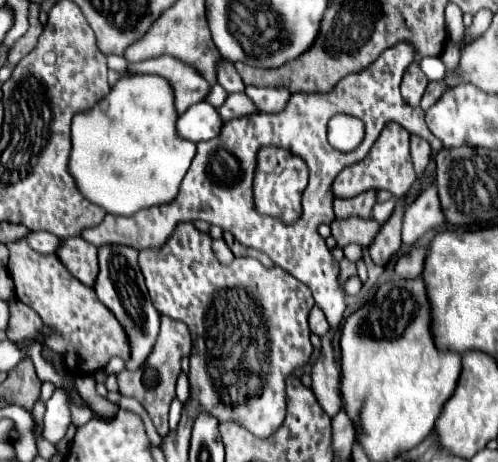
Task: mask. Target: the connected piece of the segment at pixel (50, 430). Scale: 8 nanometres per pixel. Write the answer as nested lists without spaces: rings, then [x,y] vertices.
[[[55,389],[53,397],[47,401],[47,411],[43,419],[43,439],[53,445],[63,439],[71,423],[68,400],[69,396],[64,389]]]

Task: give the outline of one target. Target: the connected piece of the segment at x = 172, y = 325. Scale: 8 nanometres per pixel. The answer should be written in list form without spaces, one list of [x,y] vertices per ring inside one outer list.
[[[161,315],[161,331],[157,337],[157,343],[151,351],[151,355],[145,359],[143,367],[139,367],[139,371],[131,373],[131,371],[121,371],[119,373],[119,393],[123,397],[133,397],[137,399],[145,411],[149,413],[157,433],[161,437],[165,437],[169,433],[167,427],[167,415],[169,415],[169,405],[175,399],[175,385],[177,385],[177,377],[181,373],[181,359],[191,355],[191,335],[189,335],[189,327],[181,321],[175,321],[167,315]]]

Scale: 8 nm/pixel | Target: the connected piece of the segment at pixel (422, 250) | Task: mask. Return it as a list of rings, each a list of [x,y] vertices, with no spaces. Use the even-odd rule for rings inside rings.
[[[413,247],[409,253],[399,257],[395,265],[395,273],[401,279],[415,279],[423,273],[425,259],[427,259],[427,247]]]

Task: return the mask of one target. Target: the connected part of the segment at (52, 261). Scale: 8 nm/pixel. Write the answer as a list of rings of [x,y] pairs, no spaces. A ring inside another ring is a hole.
[[[19,239],[13,243],[5,243],[9,249],[7,271],[15,283],[17,299],[29,305],[49,327],[51,335],[47,339],[47,347],[61,355],[67,369],[77,375],[91,375],[107,365],[111,357],[127,359],[127,335],[119,327],[117,319],[101,307],[93,289],[83,287],[57,259],[57,255],[41,255],[33,251],[27,239]]]

